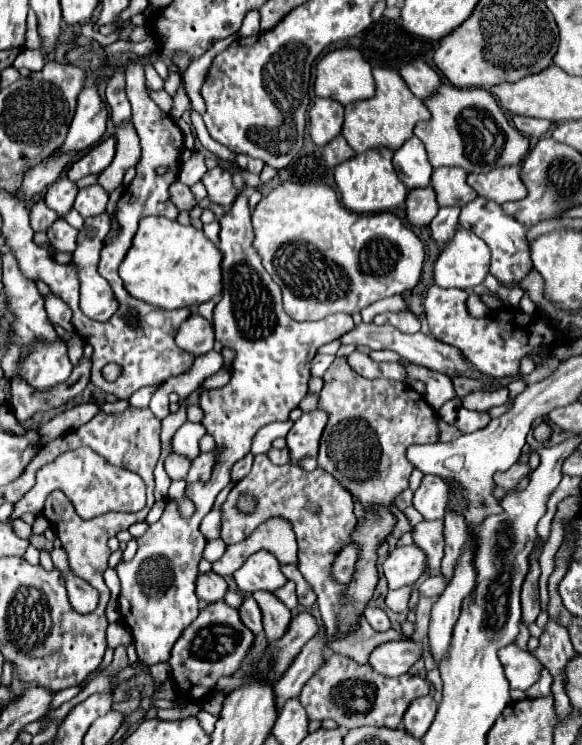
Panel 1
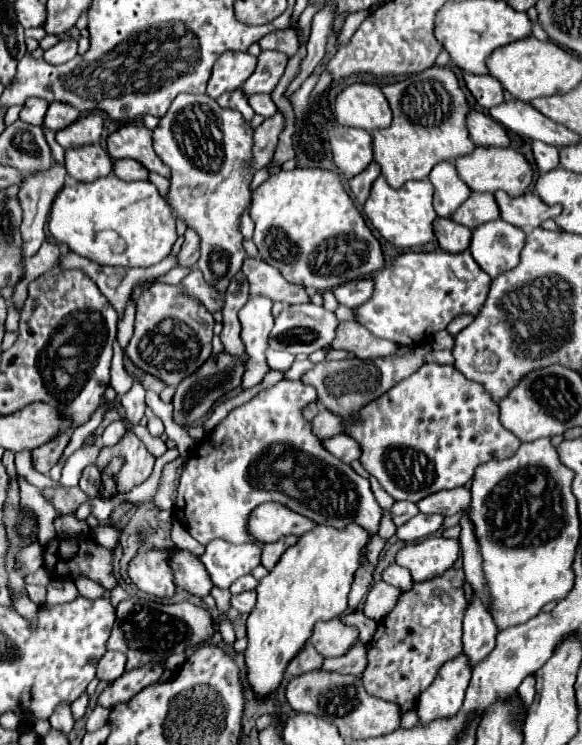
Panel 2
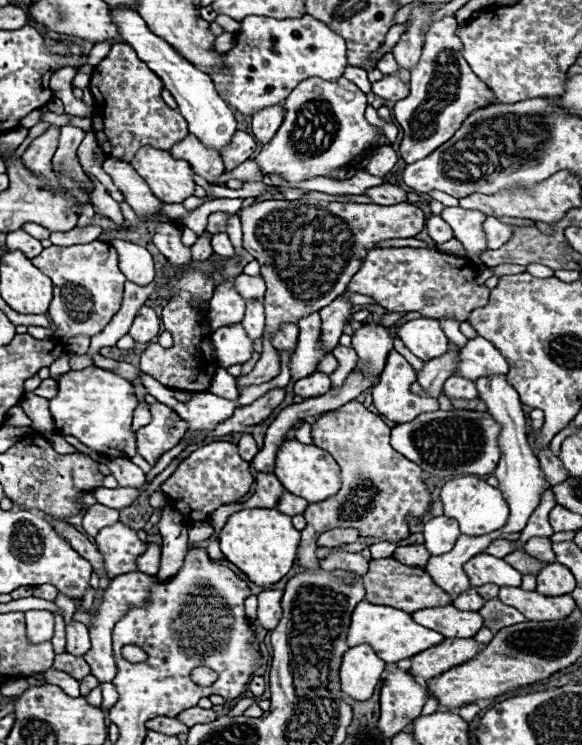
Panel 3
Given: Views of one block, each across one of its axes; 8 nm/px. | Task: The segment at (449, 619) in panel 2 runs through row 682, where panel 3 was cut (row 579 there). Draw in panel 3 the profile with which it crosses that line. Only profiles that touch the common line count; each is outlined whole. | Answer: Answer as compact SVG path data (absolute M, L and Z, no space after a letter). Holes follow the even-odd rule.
M394 558L370 560L370 570L364 576L364 588L366 600L370 600L372 604L390 604L392 608L406 608L406 612L414 612L414 608L434 608L438 604L452 604L450 596L432 582L426 570L400 564Z

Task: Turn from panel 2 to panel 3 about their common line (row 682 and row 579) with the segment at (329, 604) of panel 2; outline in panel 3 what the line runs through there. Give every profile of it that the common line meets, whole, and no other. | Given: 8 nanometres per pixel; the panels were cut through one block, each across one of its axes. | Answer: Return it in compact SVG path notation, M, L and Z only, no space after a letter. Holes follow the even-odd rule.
M244 508L230 514L228 522L220 532L222 554L236 564L254 584L274 584L294 564L296 548L300 544L300 532L294 530L292 518L278 512L276 508Z

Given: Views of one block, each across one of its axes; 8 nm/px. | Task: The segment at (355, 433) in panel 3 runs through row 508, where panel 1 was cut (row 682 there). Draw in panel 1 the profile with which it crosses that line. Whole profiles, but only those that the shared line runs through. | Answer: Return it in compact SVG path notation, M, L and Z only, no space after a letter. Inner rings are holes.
M330 654L318 672L304 684L300 692L302 706L308 712L310 720L336 720L342 728L358 728L358 726L386 726L398 728L402 724L402 716L408 704L414 698L426 696L430 684L412 674L402 674L396 678L386 678L374 672L368 664L360 666L354 660L346 660L344 656Z

